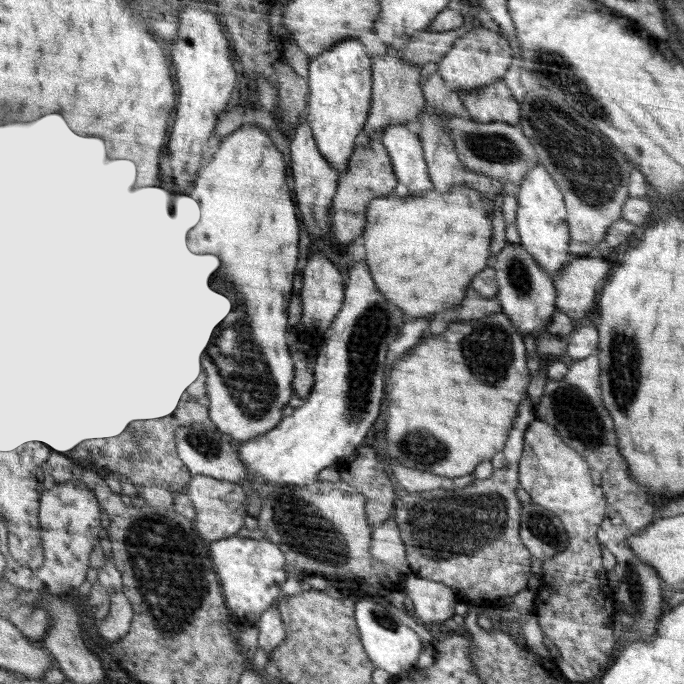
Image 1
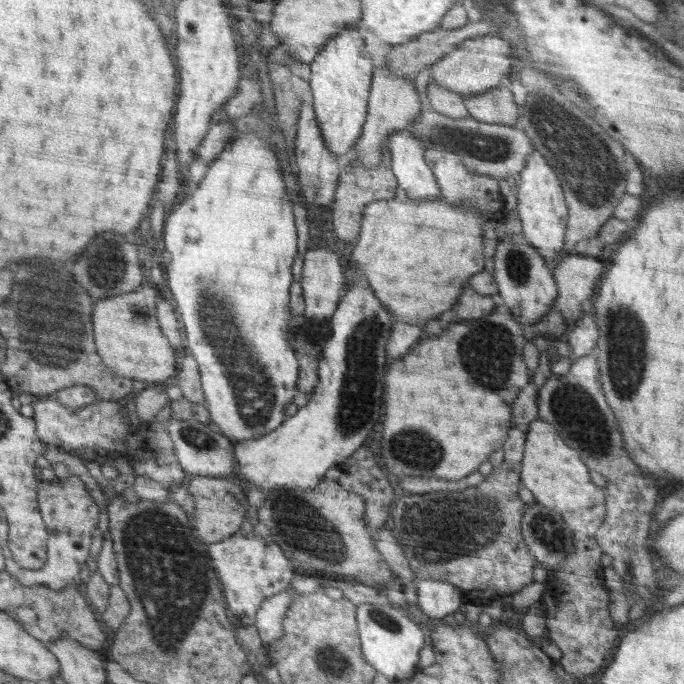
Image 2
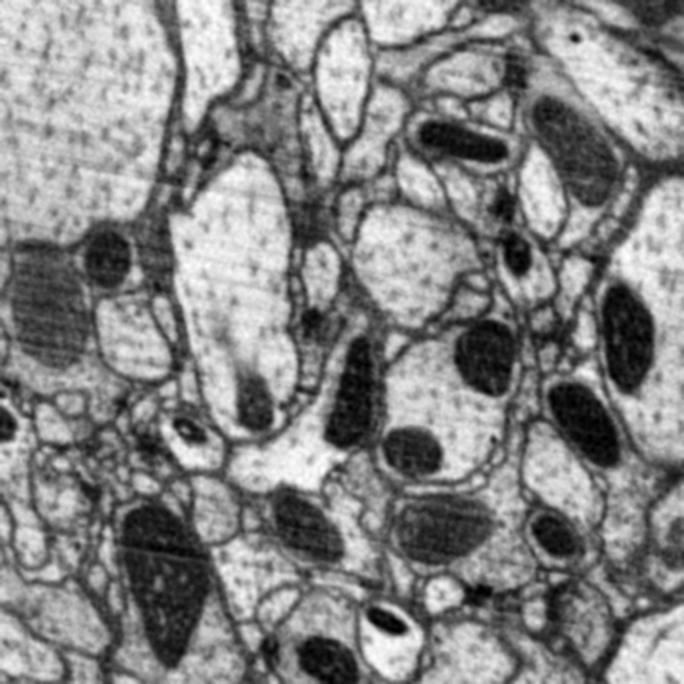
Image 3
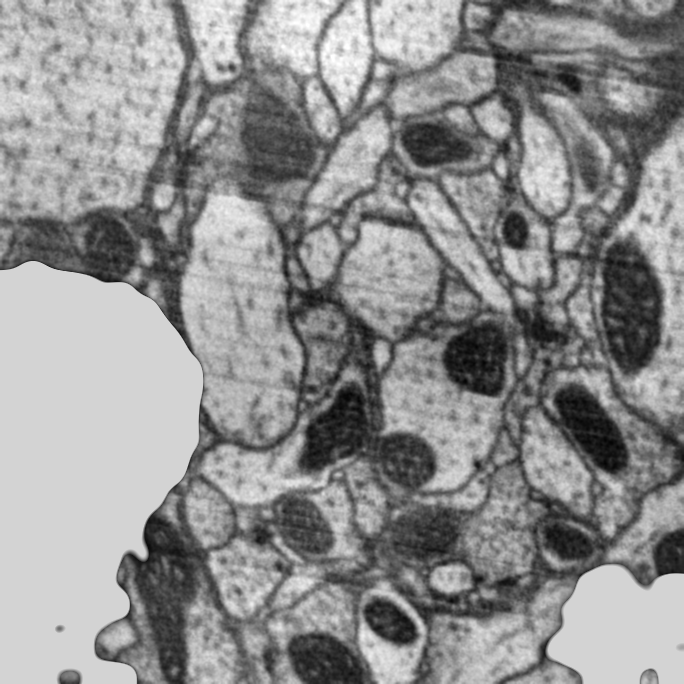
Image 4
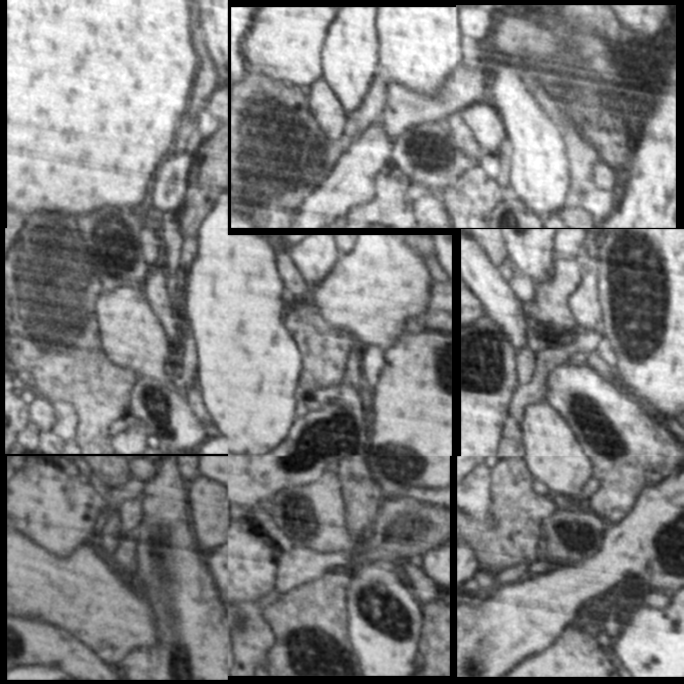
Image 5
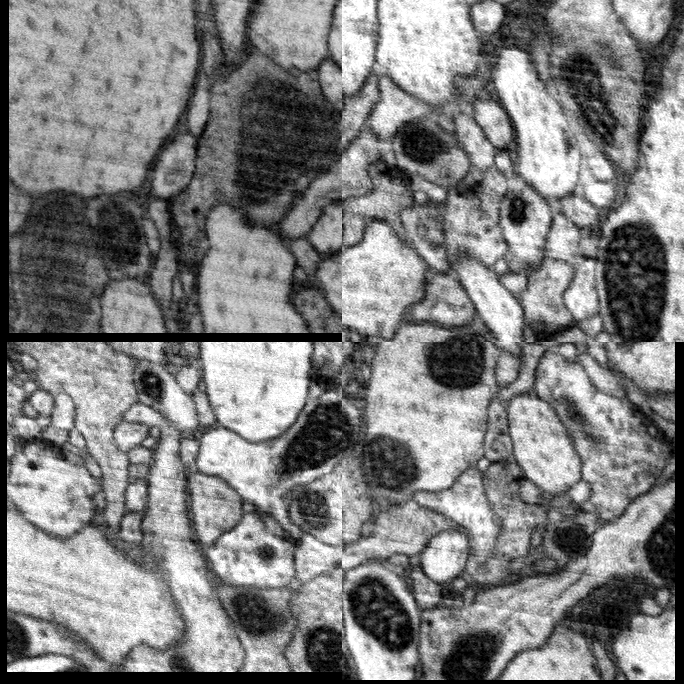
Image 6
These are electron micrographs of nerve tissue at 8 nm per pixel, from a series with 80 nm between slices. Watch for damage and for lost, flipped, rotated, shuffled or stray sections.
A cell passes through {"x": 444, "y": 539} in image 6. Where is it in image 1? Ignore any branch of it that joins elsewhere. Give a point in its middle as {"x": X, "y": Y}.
{"x": 434, "y": 603}

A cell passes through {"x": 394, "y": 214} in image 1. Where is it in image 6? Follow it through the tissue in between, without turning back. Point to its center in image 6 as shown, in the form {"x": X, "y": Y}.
{"x": 369, "y": 288}

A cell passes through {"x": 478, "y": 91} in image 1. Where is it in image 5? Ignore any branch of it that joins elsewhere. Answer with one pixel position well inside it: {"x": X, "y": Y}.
{"x": 488, "y": 128}

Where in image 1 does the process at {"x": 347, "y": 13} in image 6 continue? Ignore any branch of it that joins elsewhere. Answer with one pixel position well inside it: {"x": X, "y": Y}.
{"x": 339, "y": 86}

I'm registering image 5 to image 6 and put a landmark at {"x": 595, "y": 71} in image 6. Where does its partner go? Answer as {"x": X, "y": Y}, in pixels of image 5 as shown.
{"x": 587, "y": 76}

